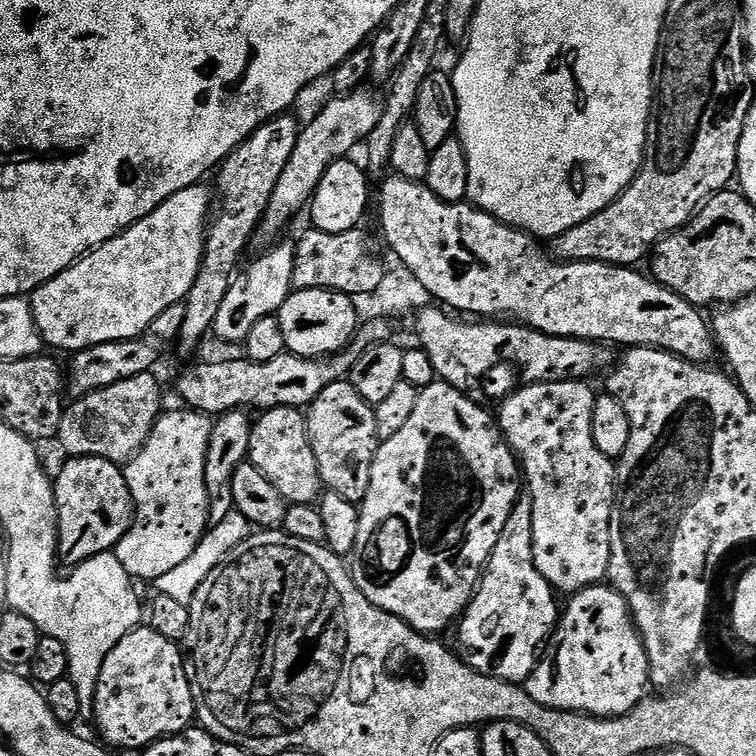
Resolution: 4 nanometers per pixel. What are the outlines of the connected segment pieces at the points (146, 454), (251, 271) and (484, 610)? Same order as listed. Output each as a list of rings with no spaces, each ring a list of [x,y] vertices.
[[[165,411],[161,414],[150,430],[144,445],[122,468],[128,493],[132,495],[132,522],[128,525],[127,534],[116,543],[114,551],[118,562],[122,562],[126,574],[136,582],[140,580],[155,582],[158,578],[162,578],[162,574],[186,562],[186,558],[194,554],[198,542],[203,538],[210,524],[204,471],[213,421],[203,412],[183,411]]]
[[[292,242],[284,243],[269,247],[257,260],[252,260],[249,264],[247,261],[232,277],[232,285],[226,290],[226,298],[222,298],[222,306],[218,310],[214,325],[214,336],[218,339],[243,342],[260,320],[275,317],[286,298],[292,295],[296,245]]]
[[[521,498],[516,501],[516,508],[510,518],[506,518],[506,526],[502,526],[502,534],[498,534],[498,542],[482,569],[476,593],[458,620],[461,648],[459,651],[464,663],[469,664],[476,672],[497,676],[499,680],[509,680],[511,684],[523,685],[527,681],[528,675],[536,668],[537,659],[551,637],[558,619],[558,604],[556,608],[555,600],[557,597],[546,578],[538,574],[538,566],[534,566],[533,546],[532,501]]]

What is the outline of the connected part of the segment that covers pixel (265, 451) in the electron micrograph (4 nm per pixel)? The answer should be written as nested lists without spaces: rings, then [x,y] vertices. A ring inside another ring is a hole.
[[[270,408],[263,414],[257,415],[251,425],[247,459],[260,473],[278,490],[278,494],[289,505],[312,504],[321,495],[322,485],[318,462],[314,458],[314,450],[308,437],[308,422],[305,413],[299,408]]]

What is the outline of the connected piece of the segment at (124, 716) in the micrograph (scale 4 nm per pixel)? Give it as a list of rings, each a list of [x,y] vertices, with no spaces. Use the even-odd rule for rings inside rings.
[[[141,626],[128,632],[126,638],[122,638],[122,642],[118,642],[118,646],[114,646],[114,650],[110,650],[110,654],[106,654],[106,662],[102,662],[102,674],[98,674],[98,690],[94,698],[92,716],[94,721],[96,720],[97,730],[100,731],[101,738],[99,737],[99,739],[112,750],[115,750],[115,748],[137,748],[137,750],[143,750],[149,744],[153,744],[156,740],[161,740],[164,736],[176,736],[184,731],[197,719],[197,715],[196,699],[192,696],[192,683],[188,681],[188,675],[184,669],[184,653],[181,645],[170,638],[164,638],[162,634],[156,633],[149,626]]]

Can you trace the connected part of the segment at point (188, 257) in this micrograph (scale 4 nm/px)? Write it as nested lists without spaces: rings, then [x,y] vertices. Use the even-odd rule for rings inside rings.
[[[199,183],[186,190],[178,190],[178,194],[166,198],[154,211],[146,214],[146,218],[134,222],[125,232],[119,232],[110,238],[110,242],[98,246],[87,256],[80,257],[65,272],[31,293],[32,317],[40,331],[41,341],[47,347],[49,344],[67,354],[75,354],[106,342],[135,340],[149,331],[151,324],[167,307],[187,300],[204,257],[206,221],[210,216],[210,192],[204,187]]]

